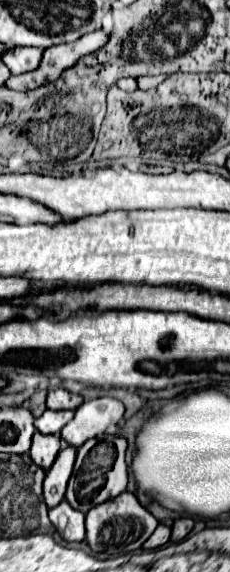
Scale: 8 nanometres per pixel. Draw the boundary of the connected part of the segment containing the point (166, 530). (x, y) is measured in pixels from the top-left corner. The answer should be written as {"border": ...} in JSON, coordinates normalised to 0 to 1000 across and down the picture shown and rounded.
{"border":[[[687,918],[678,928],[661,932],[661,939],[626,949],[626,960],[687,960],[687,956],[713,956],[730,946],[739,946],[739,932],[748,925],[730,918]]]}

